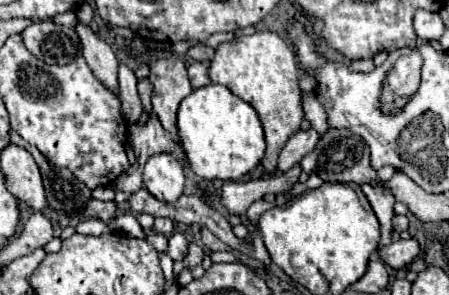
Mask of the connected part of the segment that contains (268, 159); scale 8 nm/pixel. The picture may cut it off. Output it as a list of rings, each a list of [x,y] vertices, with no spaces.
[[[256,31],[252,35],[234,37],[218,45],[214,57],[210,59],[208,77],[212,83],[226,85],[234,95],[248,101],[256,109],[268,145],[262,165],[266,171],[274,173],[280,149],[300,129],[300,123],[304,119],[298,87],[300,69],[296,65],[294,49],[272,31]]]

